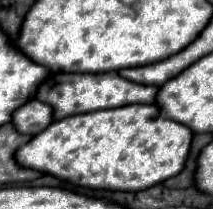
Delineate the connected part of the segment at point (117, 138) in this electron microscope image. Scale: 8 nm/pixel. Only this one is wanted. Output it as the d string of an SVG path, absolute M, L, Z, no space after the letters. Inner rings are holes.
M123 105L115 109L91 111L83 115L71 115L61 121L53 121L45 131L35 135L27 145L17 151L17 161L25 167L55 175L63 181L71 181L81 187L91 189L111 189L111 191L141 191L157 183L167 181L183 171L189 157L193 133L189 127L165 119L157 105Z

